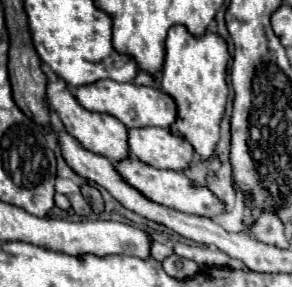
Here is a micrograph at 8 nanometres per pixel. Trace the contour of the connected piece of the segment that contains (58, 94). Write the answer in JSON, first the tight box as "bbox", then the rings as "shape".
{"bbox":[46,78,128,162],"shape":[[[62,78],[48,84],[46,102],[48,102],[50,110],[54,110],[60,116],[66,132],[72,134],[88,150],[92,150],[92,152],[96,152],[100,156],[106,156],[106,158],[110,158],[114,162],[128,156],[128,130],[126,130],[126,126],[120,120],[116,120],[114,116],[110,116],[110,114],[90,112],[84,106],[80,106],[78,100],[72,96],[68,84]]]}

